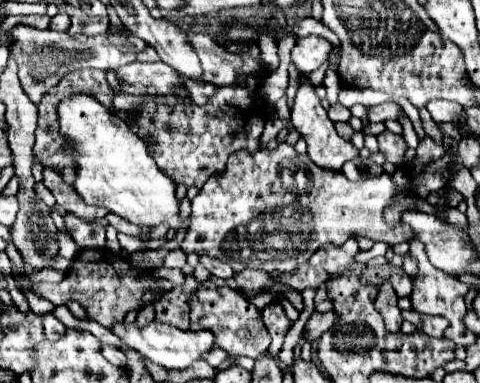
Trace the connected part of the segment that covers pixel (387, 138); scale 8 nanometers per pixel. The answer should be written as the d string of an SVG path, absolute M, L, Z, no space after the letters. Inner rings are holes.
M384 131L384 133L378 135L378 143L380 143L380 151L386 155L386 161L396 163L396 167L402 167L402 165L406 163L404 153L406 153L408 147L406 147L402 135ZM380 137L382 137L382 139L380 139Z

